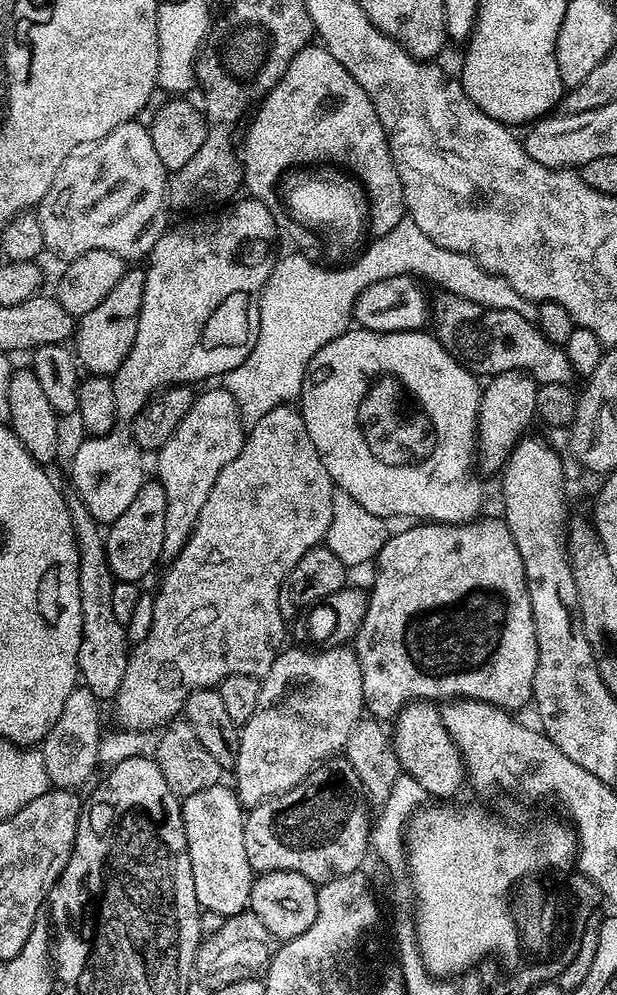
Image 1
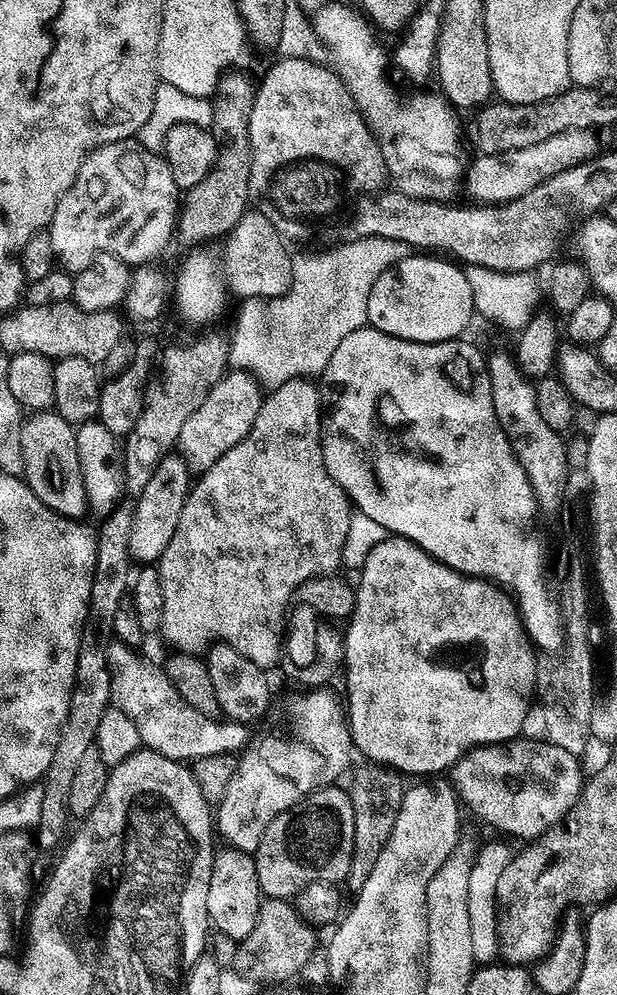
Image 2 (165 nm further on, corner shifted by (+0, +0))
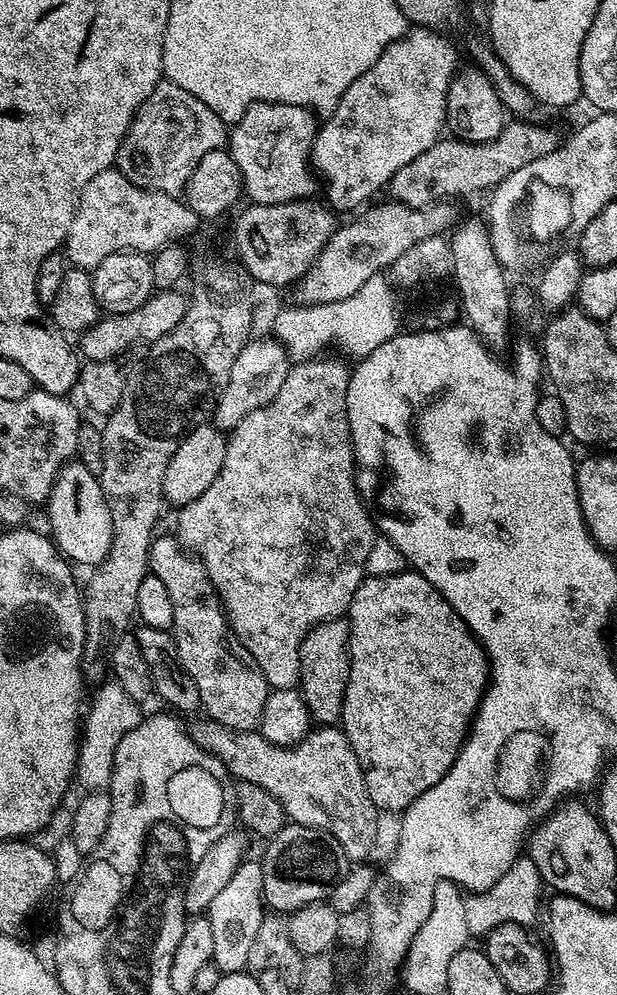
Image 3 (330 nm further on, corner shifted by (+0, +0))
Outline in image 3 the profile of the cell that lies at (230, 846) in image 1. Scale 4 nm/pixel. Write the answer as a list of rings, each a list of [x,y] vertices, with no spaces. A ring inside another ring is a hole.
[[[251,858],[240,863],[238,870],[230,874],[230,882],[210,902],[206,915],[214,933],[212,963],[221,974],[245,971],[250,958],[250,945],[258,934],[258,926],[262,926],[266,919],[263,863]]]

